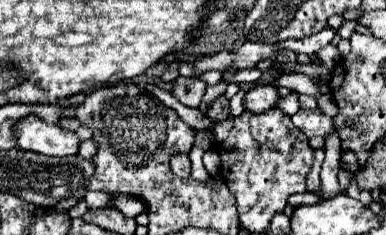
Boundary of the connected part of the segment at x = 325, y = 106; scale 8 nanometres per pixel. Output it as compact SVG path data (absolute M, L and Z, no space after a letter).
M330 94L318 95L316 98L318 107L325 115L333 118L338 113L338 106Z

